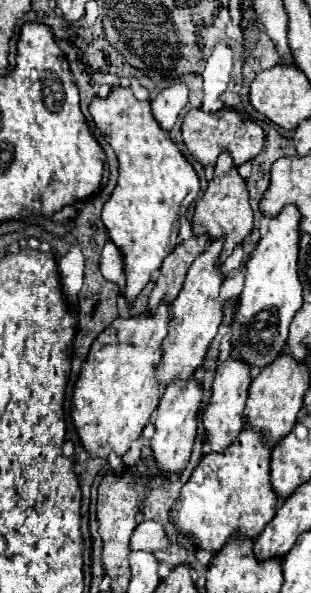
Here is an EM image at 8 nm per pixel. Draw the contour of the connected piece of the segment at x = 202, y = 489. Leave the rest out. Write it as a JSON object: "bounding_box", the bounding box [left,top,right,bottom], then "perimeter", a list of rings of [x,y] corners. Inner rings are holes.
{"bounding_box":[170,427,278,553],"perimeter":[[[244,427],[224,453],[204,455],[188,483],[180,489],[180,497],[170,511],[170,521],[180,531],[190,533],[198,549],[214,553],[220,551],[234,533],[256,539],[278,507],[278,495],[270,483],[270,451],[262,431]]]}

